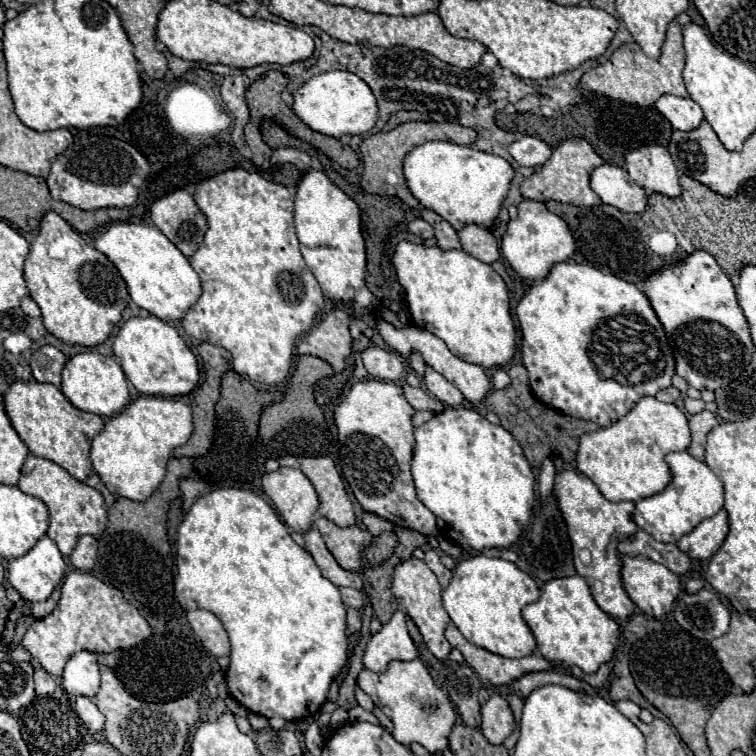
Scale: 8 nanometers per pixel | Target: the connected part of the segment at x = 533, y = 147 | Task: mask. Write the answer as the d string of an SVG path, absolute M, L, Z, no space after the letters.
M524 136L512 142L508 152L520 166L542 166L552 154L552 150L540 138L534 136Z

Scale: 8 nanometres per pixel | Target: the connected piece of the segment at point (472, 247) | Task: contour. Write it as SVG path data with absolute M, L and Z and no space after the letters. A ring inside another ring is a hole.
M466 226L458 232L460 242L462 242L462 250L474 258L478 258L480 262L492 264L500 258L500 248L498 248L498 240L492 236L490 230L484 230L480 226Z

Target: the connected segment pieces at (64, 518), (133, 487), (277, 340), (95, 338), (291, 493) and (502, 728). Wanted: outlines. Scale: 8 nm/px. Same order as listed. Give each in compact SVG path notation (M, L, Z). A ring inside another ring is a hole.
M30 454L28 460L24 462L18 488L26 494L40 498L48 506L48 512L50 512L48 536L58 544L64 558L68 558L72 554L80 536L84 536L84 534L100 536L106 530L108 512L106 512L106 504L104 504L102 494L98 490L90 488L88 484L72 478L62 466L58 466L50 460L36 458Z
M141 395L120 414L112 416L92 440L92 466L114 496L146 500L164 480L172 450L186 444L192 432L192 408L188 404L172 397Z
M234 168L234 170L226 170L214 178L208 178L204 182L198 184L196 188L196 194L194 194L200 210L206 214L208 218L208 232L204 236L204 242L202 246L194 252L194 256L190 258L190 264L192 268L198 272L200 280L202 280L202 296L200 300L186 312L184 320L182 320L182 326L186 330L188 336L192 338L198 338L198 340L204 340L204 342L210 342L210 344L216 344L216 346L222 346L226 348L232 358L234 358L234 370L238 374L246 374L250 380L254 382L260 382L260 384L280 384L288 372L290 372L290 366L292 366L292 356L294 356L294 346L296 346L296 340L306 334L312 326L314 326L314 318L316 314L322 310L324 306L324 296L322 296L322 290L314 278L314 274L308 270L308 266L304 264L304 258L300 254L300 242L296 238L296 230L294 230L294 198L292 194L288 192L288 188L284 188L282 184L274 184L274 182L268 182L264 180L260 174L256 172L246 172L242 168Z
M48 212L42 218L40 234L30 246L30 256L24 266L24 278L32 300L42 310L42 320L48 332L52 332L64 344L98 346L108 340L114 326L120 322L120 310L130 302L126 282L122 280L116 266L94 246L72 230L72 226L56 212ZM60 234L70 234L82 244L82 254L56 260L48 256L48 244Z
M278 468L276 472L264 474L262 490L288 528L298 534L306 534L312 528L312 516L320 500L312 482L300 470Z
M492 694L482 706L482 734L490 744L502 744L514 730L514 714L508 700L500 694Z

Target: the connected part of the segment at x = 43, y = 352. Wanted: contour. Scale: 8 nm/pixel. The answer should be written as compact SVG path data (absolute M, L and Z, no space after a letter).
M42 346L38 348L32 358L30 358L30 368L32 368L32 376L38 380L38 382L44 382L44 384L54 384L54 386L60 386L62 382L62 368L66 364L66 356L54 348L54 346Z

